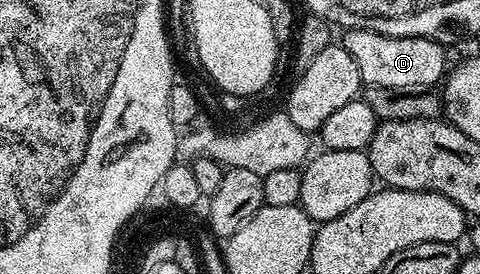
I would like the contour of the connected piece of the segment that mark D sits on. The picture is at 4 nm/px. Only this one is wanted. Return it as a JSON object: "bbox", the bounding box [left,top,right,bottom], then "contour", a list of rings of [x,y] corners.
{"bbox":[342,27,449,93],"contour":[[[353,27],[343,33],[345,35],[342,46],[346,53],[350,53],[350,57],[354,57],[354,65],[358,65],[361,84],[368,87],[385,87],[395,92],[413,93],[421,89],[435,88],[445,78],[446,68],[449,66],[448,59],[444,56],[446,47],[435,39],[390,37],[374,33],[365,27]]]}

